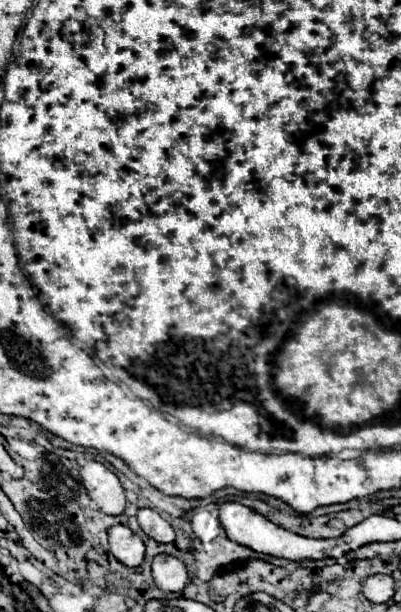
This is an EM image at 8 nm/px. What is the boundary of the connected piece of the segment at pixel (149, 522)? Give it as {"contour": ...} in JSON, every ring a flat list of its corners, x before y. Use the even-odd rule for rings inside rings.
{"contour":[[140,508,138,510,138,524,140,528,150,536,154,538,156,542,162,542,162,544,168,544,174,540,174,530,172,526,152,508]]}

